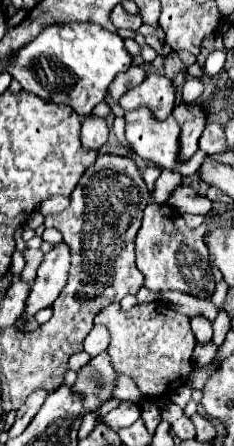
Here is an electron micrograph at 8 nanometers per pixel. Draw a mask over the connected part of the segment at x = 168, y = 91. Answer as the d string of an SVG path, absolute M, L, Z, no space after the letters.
M149 74L139 86L119 98L123 110L135 110L141 104L151 108L157 118L167 118L175 106L173 82L161 74Z

